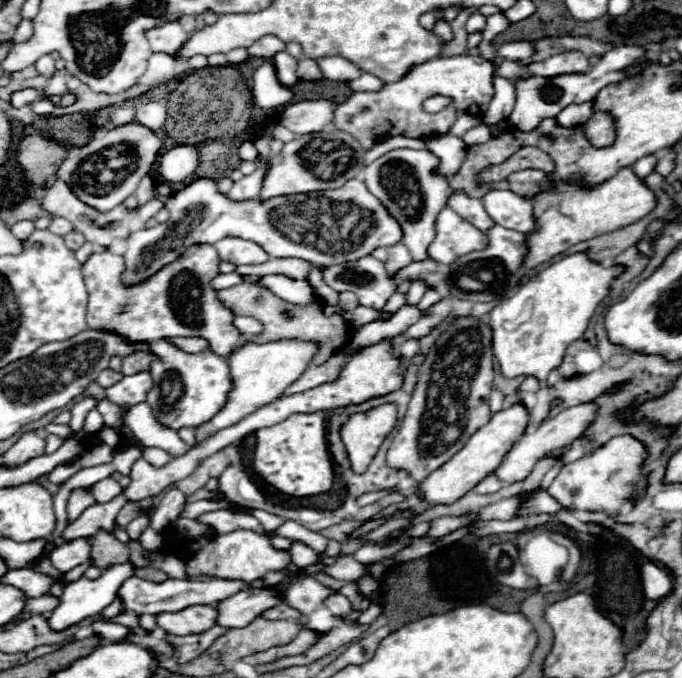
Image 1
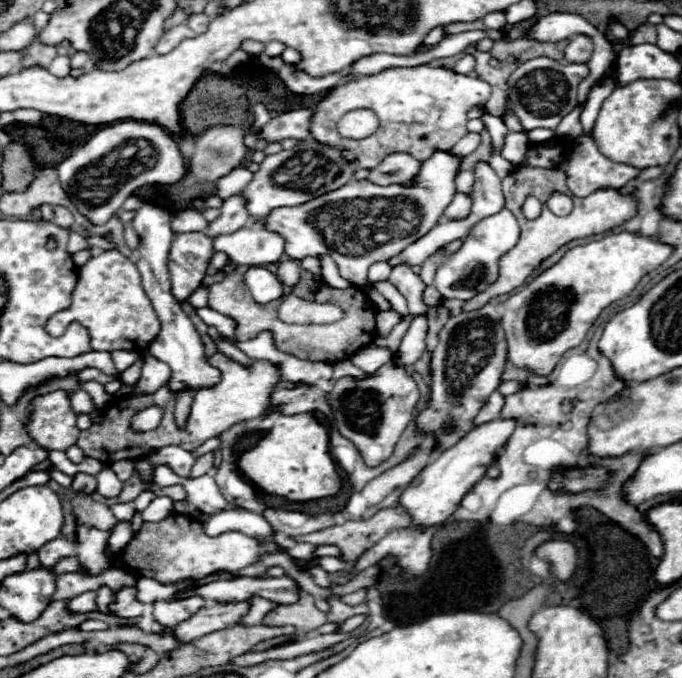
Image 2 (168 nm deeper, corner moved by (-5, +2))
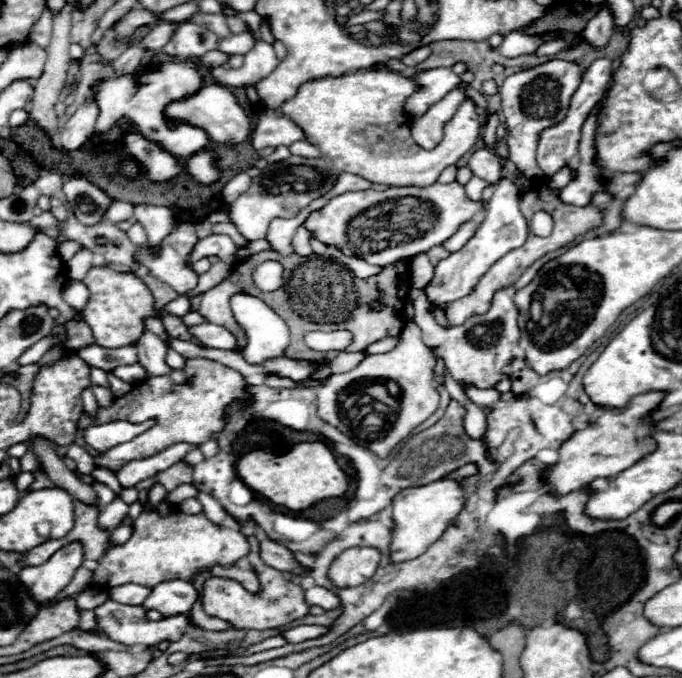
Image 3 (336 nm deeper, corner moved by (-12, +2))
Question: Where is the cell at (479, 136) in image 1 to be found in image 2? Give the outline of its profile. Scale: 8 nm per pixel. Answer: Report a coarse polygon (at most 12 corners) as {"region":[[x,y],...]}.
{"region":[[469,133],[453,147],[455,157],[465,157],[477,149],[481,137]]}

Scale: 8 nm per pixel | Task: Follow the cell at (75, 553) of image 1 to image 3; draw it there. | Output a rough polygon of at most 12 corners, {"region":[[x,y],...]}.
{"region":[[46,541],[24,553],[22,565],[42,565],[62,541]]}

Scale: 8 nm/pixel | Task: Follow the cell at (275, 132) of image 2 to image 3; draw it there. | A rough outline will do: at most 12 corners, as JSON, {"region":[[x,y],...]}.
{"region":[[272,109],[260,115],[252,147],[288,147],[304,139],[292,119]]}

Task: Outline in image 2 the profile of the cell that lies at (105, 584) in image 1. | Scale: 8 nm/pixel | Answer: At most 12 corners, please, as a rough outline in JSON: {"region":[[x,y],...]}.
{"region":[[95,591],[73,597],[67,603],[73,613],[89,613],[95,605]]}

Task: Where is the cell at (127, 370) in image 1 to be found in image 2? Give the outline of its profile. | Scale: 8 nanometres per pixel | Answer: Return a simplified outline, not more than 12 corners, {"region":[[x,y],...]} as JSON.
{"region":[[141,359],[121,373],[127,387],[137,385],[141,377]]}

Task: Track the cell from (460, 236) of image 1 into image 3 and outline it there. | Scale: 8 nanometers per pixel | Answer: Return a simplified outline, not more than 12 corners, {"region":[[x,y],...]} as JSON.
{"region":[[472,177],[464,189],[472,201],[482,199],[484,181]]}

